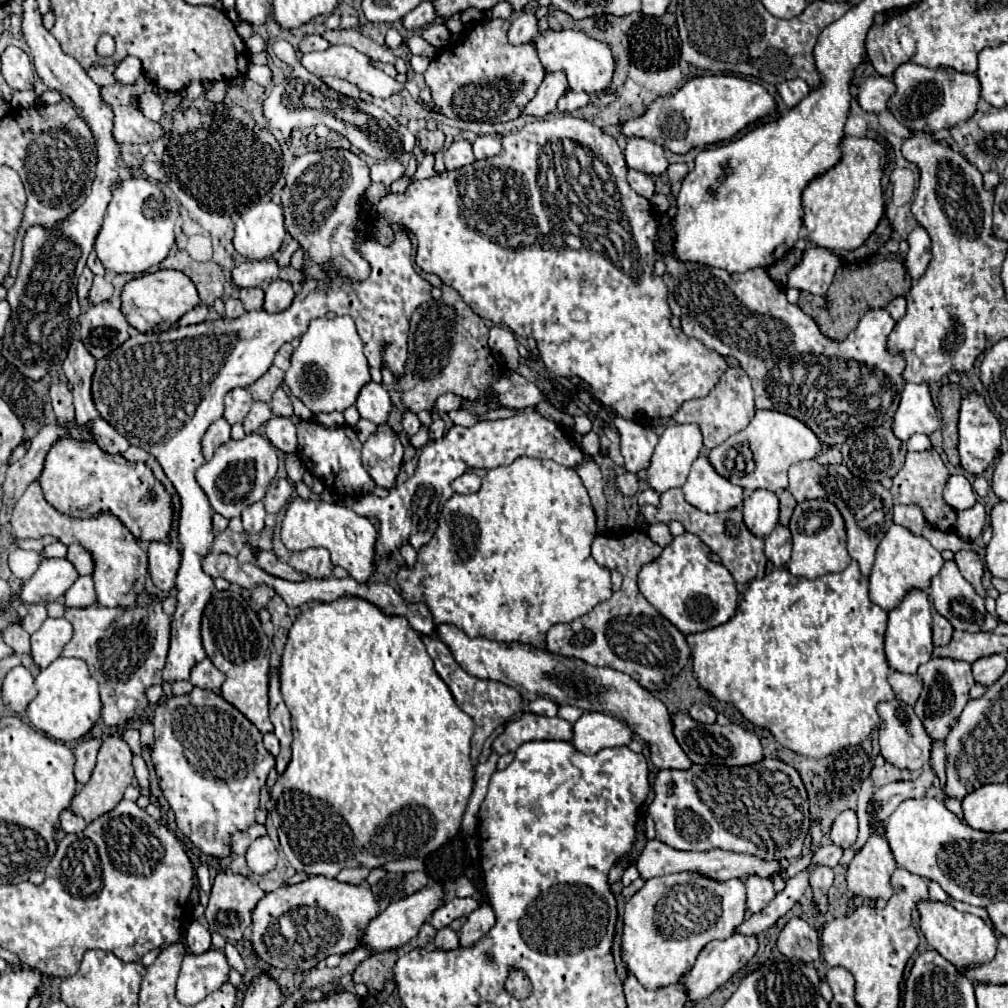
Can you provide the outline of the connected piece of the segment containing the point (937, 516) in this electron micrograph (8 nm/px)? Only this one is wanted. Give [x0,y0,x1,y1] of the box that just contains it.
[890,448,956,532]

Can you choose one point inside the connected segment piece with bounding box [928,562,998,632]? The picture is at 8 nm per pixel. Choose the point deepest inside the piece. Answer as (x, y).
(952, 596)

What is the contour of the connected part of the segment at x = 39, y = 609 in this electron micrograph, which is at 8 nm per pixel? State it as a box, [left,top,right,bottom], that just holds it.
[22,604,48,634]

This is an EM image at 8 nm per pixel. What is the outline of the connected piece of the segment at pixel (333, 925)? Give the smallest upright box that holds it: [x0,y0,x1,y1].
[252,876,380,972]

